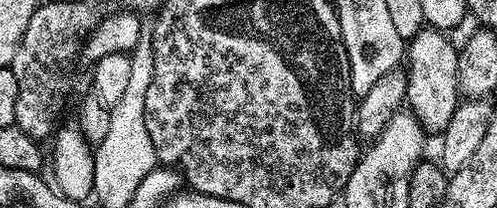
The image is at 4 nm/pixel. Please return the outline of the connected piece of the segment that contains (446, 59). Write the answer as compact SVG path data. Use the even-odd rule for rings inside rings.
M419 30L406 46L406 73L408 76L407 109L420 121L429 135L443 135L462 101L458 88L458 46L443 30Z

